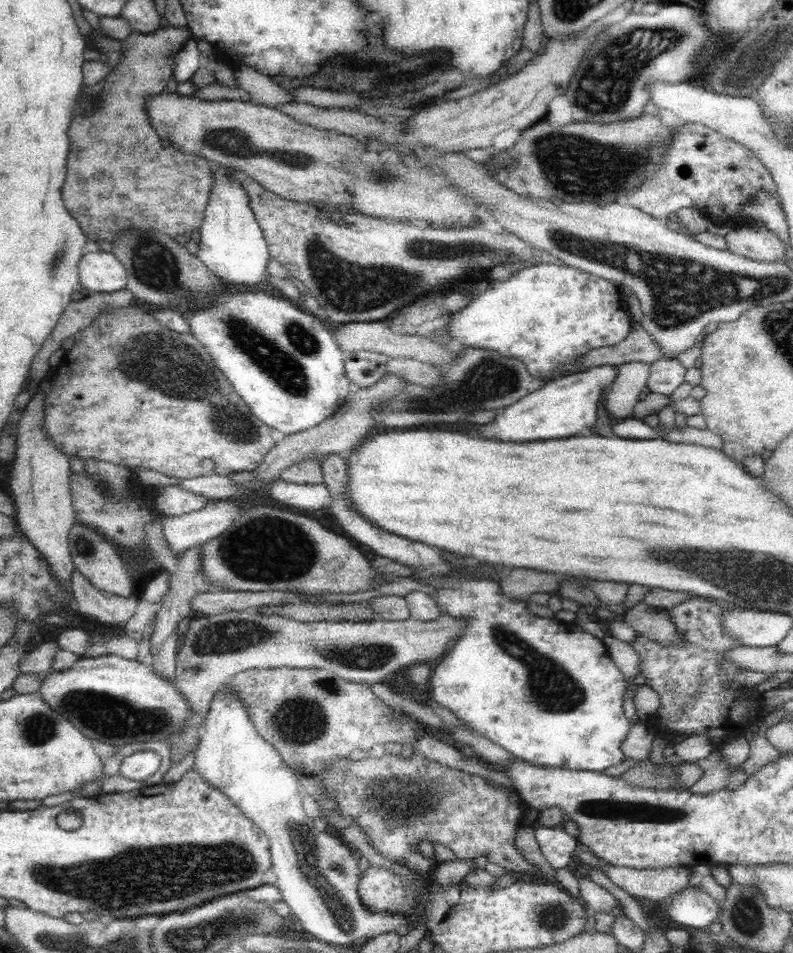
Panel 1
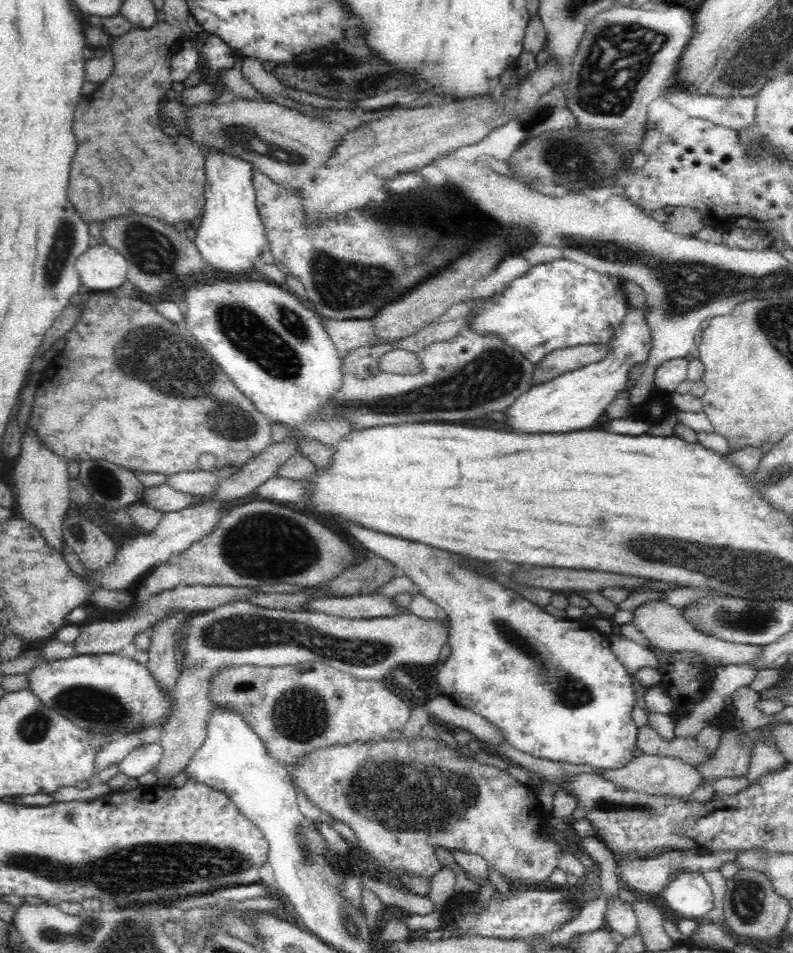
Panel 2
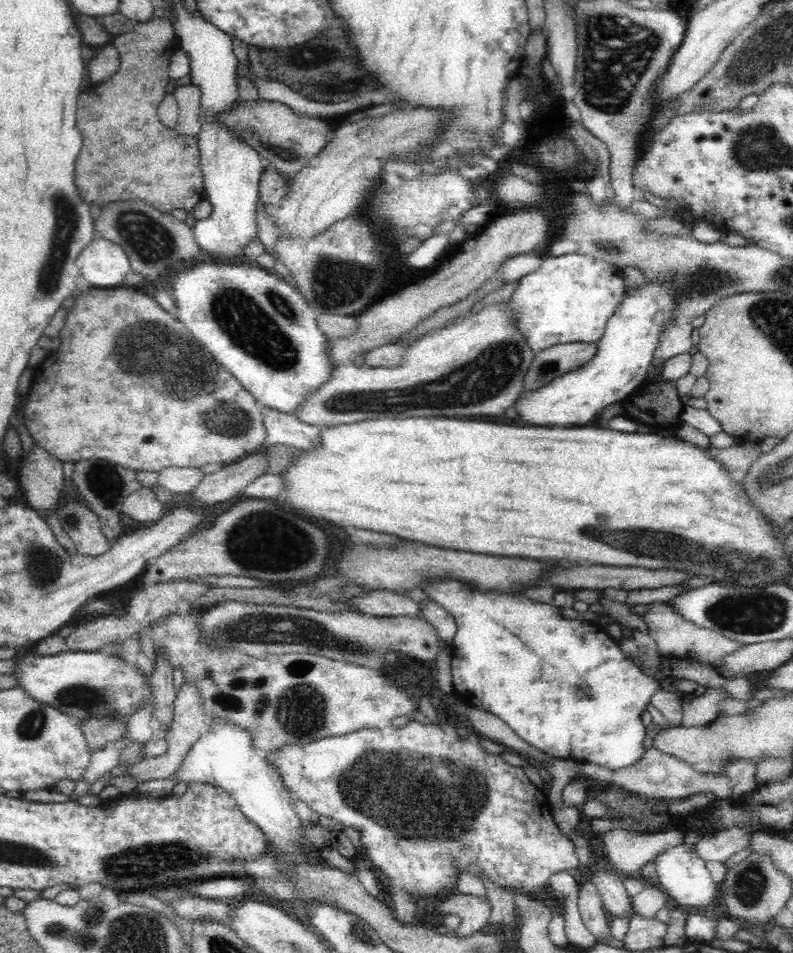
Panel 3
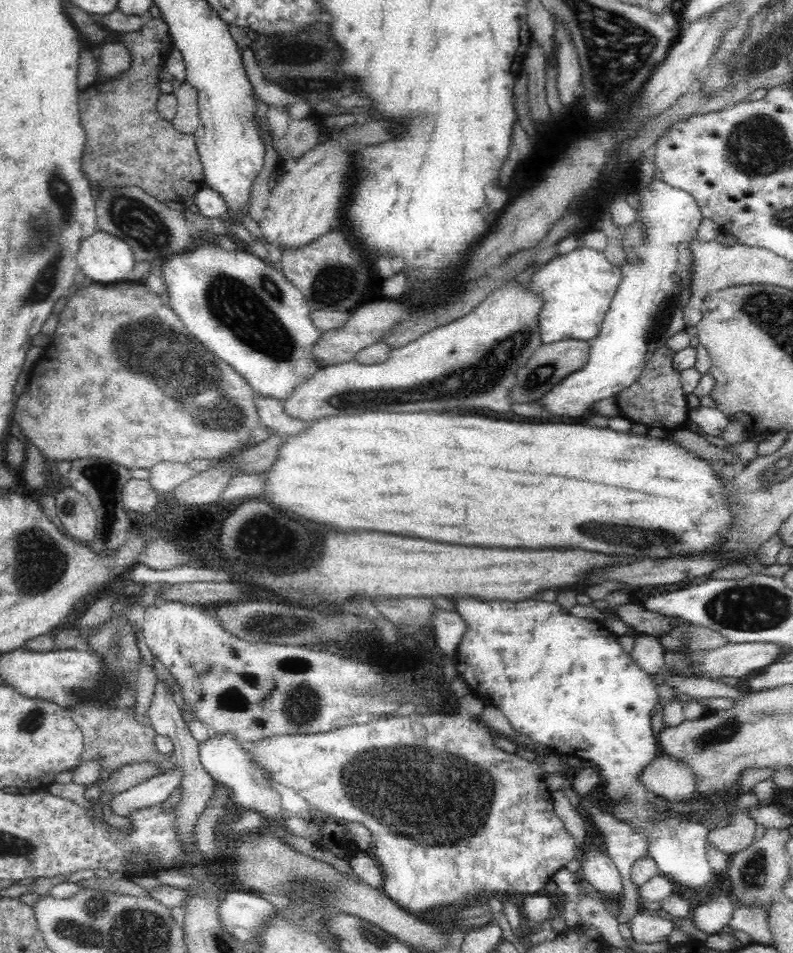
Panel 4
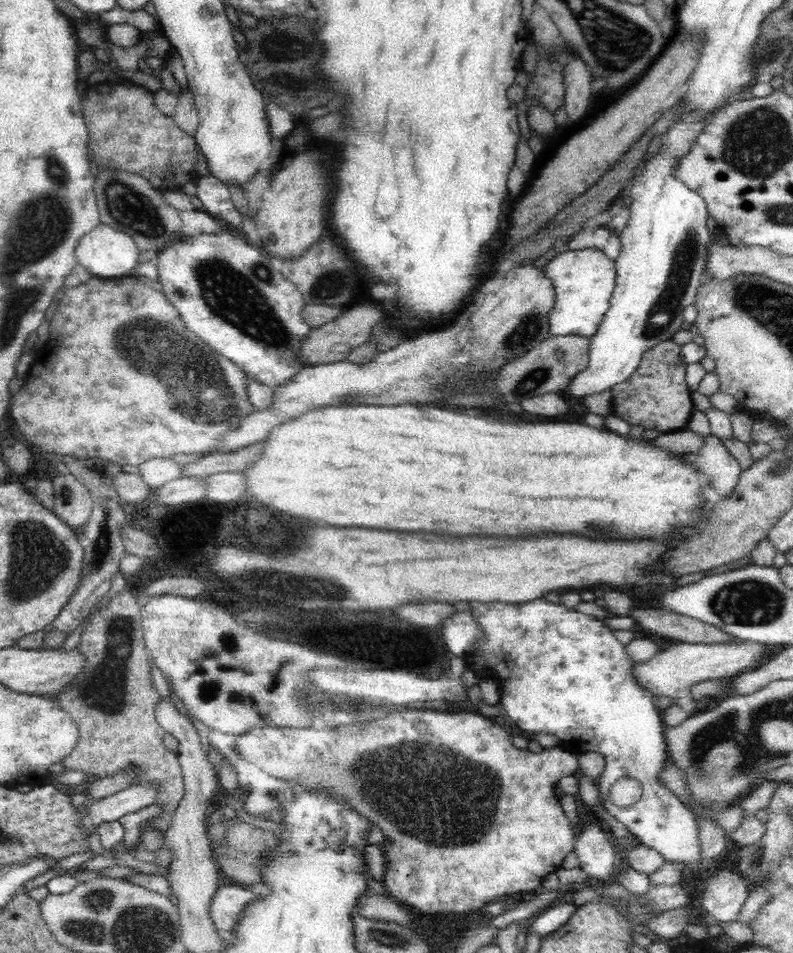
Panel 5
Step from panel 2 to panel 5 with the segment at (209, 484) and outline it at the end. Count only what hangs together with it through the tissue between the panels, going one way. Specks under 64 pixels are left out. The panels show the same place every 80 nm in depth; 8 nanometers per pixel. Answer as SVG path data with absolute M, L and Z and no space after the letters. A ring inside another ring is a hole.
M151 458L139 466L139 472L151 489L159 489L167 482L184 477L185 467L169 458Z

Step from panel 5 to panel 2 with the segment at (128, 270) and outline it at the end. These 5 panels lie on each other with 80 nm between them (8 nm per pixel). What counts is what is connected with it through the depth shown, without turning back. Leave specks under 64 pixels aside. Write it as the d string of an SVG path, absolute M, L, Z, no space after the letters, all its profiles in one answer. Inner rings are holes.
M96 246L75 262L79 280L89 289L115 289L127 282L126 260L112 247Z

